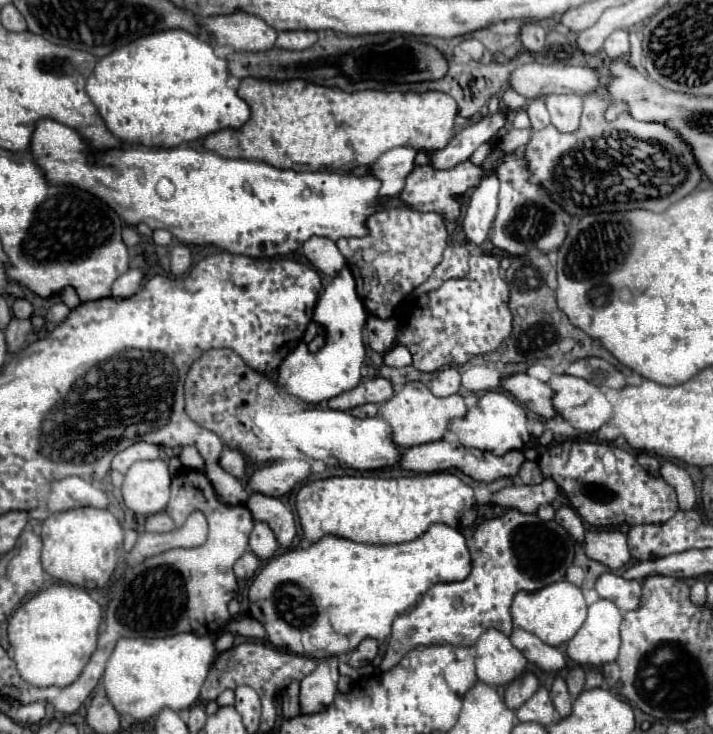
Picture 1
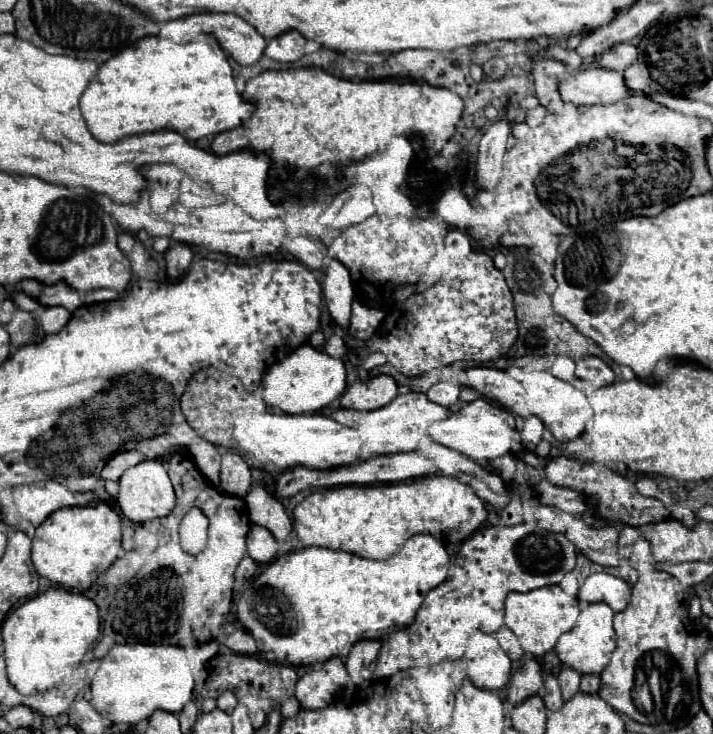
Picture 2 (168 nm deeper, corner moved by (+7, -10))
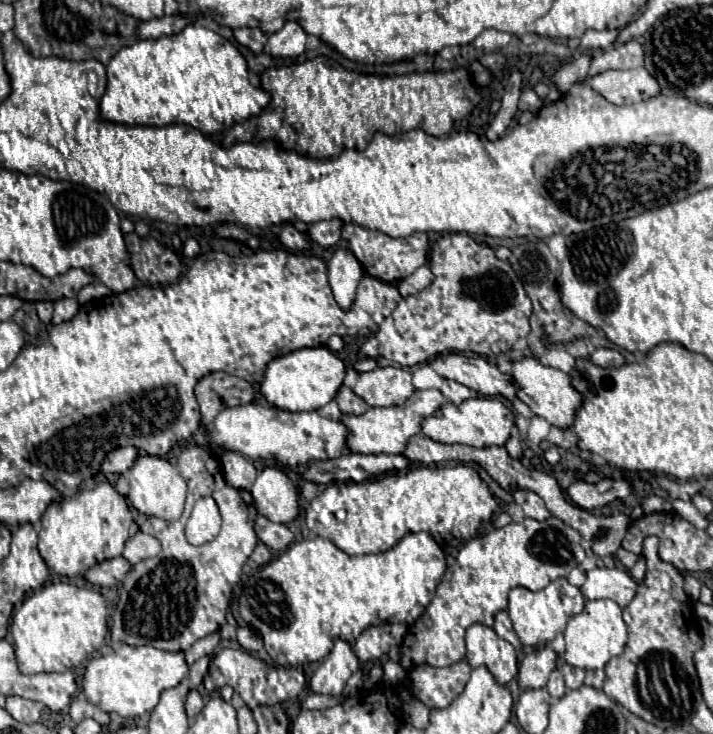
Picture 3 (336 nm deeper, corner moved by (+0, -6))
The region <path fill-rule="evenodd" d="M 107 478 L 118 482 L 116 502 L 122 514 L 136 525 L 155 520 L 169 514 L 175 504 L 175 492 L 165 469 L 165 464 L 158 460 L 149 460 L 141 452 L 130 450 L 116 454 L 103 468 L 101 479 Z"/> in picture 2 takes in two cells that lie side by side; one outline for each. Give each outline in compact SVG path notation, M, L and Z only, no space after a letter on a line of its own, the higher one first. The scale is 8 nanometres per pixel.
M136 450L118 453L103 468L101 479L107 478L113 482L118 482L128 468L133 468L133 466L140 464L142 460L145 460L145 456Z
M145 458L140 464L128 468L124 475L118 480L118 495L116 502L122 510L122 514L136 525L155 520L169 514L175 504L175 492L165 469L165 464L158 460Z

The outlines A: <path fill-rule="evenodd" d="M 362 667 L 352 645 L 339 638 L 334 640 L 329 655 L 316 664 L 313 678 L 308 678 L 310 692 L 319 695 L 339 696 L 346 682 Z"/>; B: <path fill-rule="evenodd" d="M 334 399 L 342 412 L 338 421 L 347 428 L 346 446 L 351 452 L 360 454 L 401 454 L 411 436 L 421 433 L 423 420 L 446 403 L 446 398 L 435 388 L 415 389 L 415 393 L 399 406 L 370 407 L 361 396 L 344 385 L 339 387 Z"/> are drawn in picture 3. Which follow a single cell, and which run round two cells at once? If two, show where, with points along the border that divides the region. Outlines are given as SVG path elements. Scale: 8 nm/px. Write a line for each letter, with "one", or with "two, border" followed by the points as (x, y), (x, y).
A: one
B: two, border (369, 406), (357, 415), (342, 414)

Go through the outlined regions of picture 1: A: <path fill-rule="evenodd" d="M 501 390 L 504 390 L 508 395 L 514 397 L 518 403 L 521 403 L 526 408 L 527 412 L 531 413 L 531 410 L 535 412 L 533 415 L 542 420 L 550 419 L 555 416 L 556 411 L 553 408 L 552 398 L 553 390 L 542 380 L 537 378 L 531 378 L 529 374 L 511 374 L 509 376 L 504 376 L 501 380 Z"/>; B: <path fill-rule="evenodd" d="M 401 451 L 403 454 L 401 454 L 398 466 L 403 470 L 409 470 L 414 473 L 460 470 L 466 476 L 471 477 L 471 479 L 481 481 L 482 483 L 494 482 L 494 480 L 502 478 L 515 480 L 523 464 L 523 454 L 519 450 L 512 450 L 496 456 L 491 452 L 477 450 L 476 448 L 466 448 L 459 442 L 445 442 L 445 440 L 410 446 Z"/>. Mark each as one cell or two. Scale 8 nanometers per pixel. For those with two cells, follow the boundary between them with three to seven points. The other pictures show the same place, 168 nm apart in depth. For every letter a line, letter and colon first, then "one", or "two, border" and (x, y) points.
A: one
B: one

